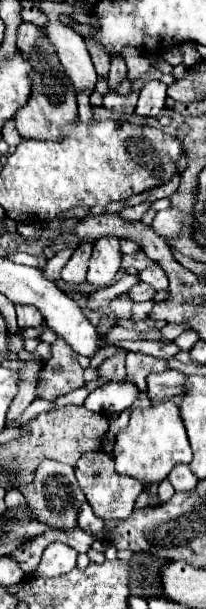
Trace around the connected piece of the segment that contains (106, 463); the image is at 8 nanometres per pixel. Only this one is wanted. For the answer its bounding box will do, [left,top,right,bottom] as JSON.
[75,450,145,520]

